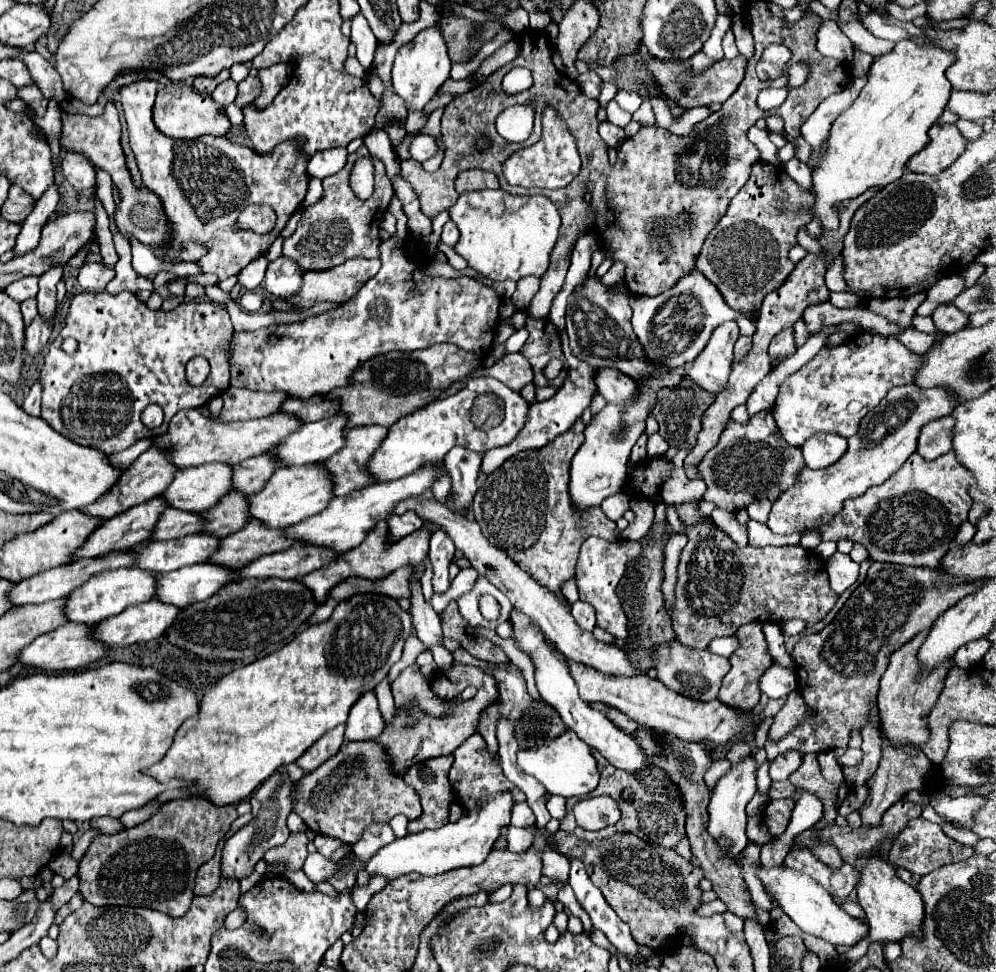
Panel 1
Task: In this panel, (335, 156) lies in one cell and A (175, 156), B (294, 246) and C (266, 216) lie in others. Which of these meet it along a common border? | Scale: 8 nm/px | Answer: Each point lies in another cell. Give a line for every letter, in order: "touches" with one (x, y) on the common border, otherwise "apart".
A: touches (308, 168)
B: touches (340, 170)
C: apart

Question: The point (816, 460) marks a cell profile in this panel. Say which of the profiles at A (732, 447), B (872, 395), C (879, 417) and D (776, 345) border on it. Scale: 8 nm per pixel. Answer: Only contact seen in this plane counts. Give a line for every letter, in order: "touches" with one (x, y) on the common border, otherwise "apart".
A: touches (802, 456)
B: touches (824, 431)
C: touches (832, 462)
D: apart

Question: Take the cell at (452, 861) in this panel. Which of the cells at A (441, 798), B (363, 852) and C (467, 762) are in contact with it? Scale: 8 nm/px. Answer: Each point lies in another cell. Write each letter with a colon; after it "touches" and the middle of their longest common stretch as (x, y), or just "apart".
A: touches (429, 827)
B: touches (381, 848)
C: touches (492, 794)

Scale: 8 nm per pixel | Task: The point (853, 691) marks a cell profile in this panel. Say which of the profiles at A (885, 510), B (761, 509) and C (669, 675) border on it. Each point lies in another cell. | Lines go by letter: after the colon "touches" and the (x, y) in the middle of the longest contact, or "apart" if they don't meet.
A: touches (909, 565)
B: apart
C: apart

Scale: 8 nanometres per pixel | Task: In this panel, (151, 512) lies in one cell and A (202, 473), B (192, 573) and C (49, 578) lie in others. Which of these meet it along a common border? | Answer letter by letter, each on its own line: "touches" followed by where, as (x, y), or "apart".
A: touches (162, 501)
B: apart
C: touches (104, 555)

